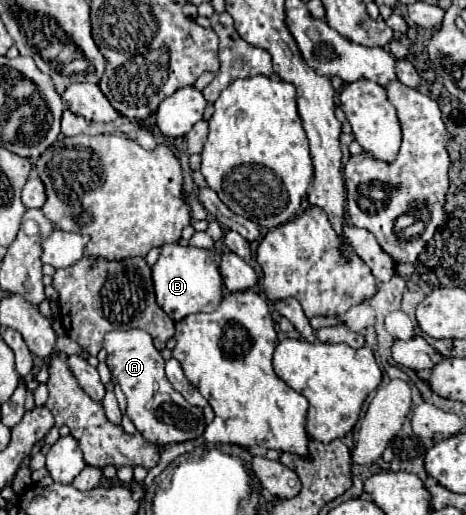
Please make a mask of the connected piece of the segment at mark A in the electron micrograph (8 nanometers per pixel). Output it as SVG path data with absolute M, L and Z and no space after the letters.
M143 329L109 331L105 335L105 349L107 349L107 365L111 369L111 375L121 385L127 397L127 415L147 441L169 445L169 443L191 441L203 435L205 431L203 411L187 403L183 395L179 395L171 387L163 371L165 359L153 347L151 335L147 335L147 331Z

